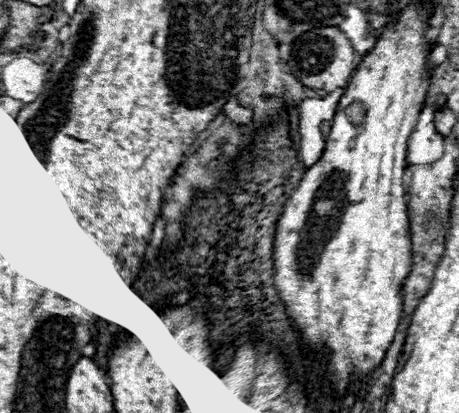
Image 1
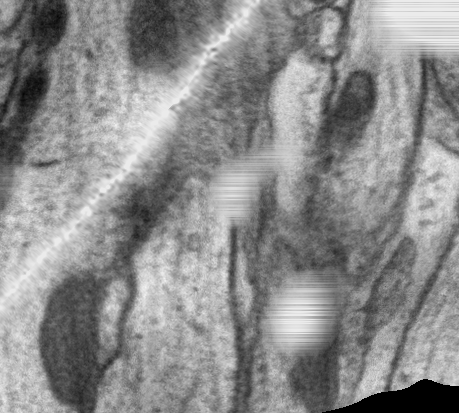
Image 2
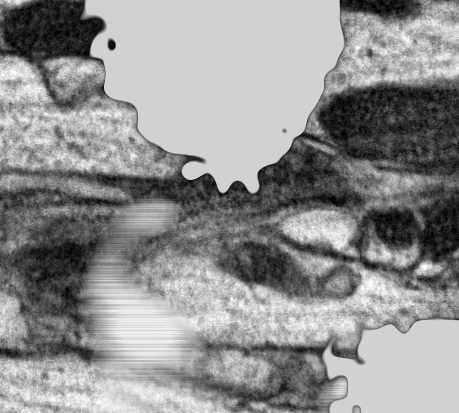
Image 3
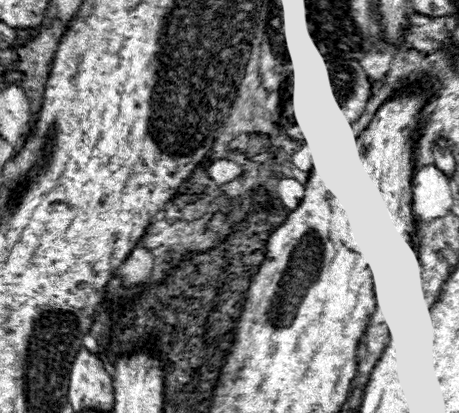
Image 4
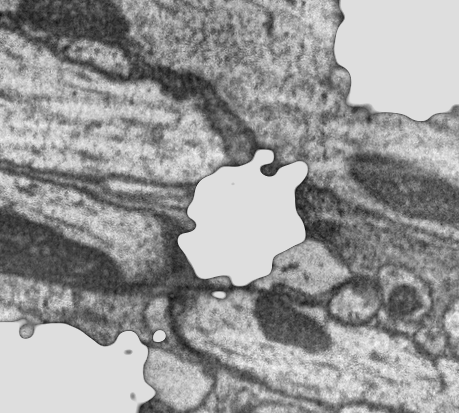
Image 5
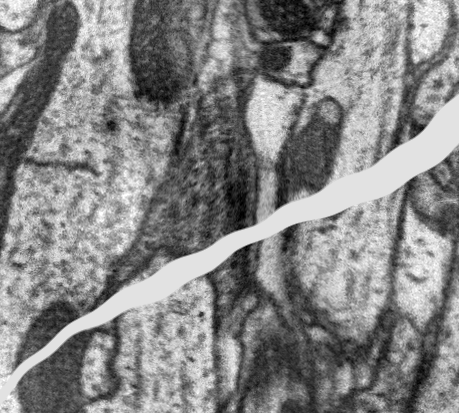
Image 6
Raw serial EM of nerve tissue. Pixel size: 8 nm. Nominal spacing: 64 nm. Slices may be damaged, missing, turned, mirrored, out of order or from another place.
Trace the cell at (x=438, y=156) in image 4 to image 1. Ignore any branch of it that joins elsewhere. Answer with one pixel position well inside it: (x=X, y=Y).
(x=446, y=120)

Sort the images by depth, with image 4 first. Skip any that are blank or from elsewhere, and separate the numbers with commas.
4, 1, 3, 6, 2, 5

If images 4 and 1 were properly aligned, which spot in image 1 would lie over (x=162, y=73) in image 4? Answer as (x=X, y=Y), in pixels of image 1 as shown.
(x=170, y=37)

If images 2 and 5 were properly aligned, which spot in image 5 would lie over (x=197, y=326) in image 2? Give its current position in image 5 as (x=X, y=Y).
(x=78, y=138)

